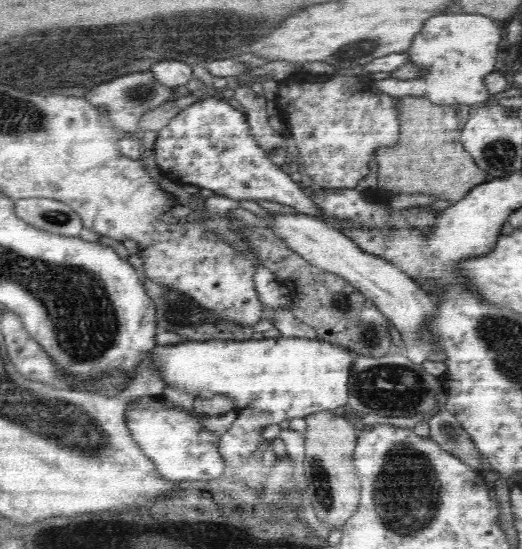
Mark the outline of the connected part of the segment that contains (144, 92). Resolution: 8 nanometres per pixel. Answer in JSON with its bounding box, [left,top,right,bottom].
[85,70,171,137]

